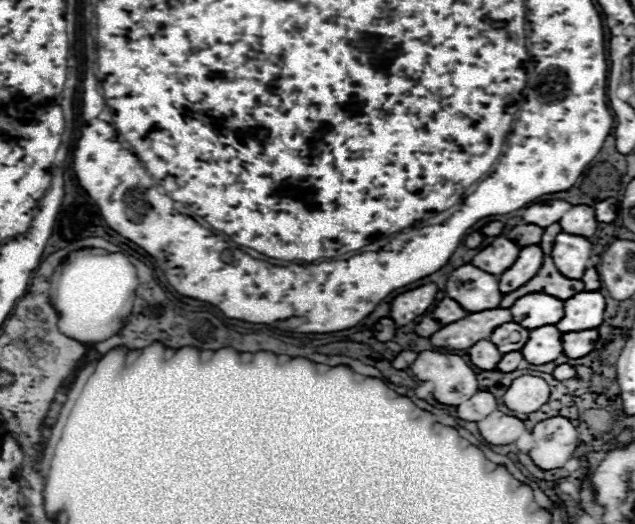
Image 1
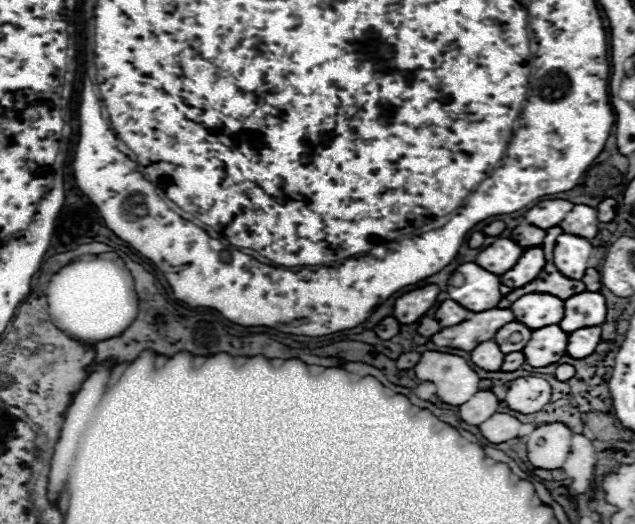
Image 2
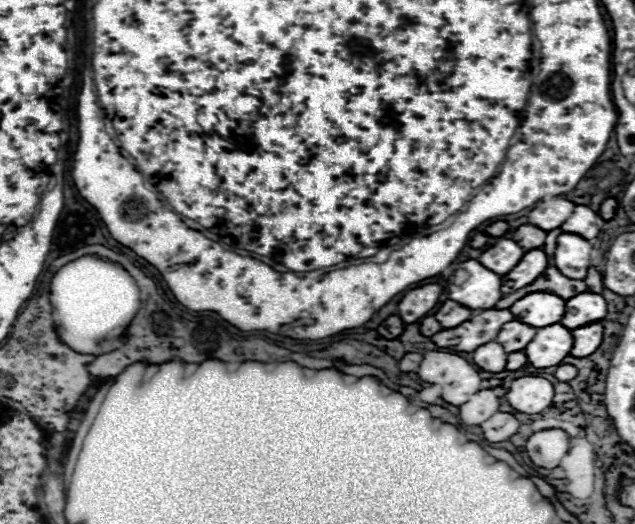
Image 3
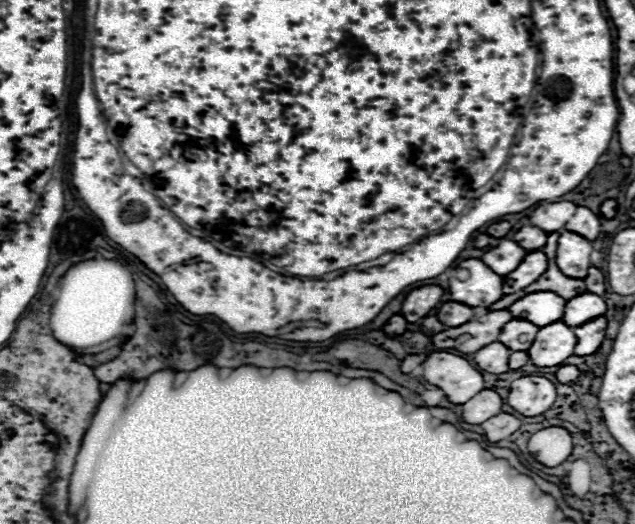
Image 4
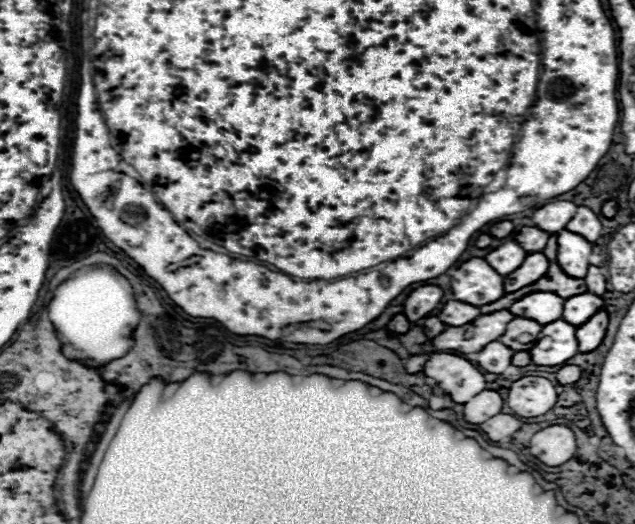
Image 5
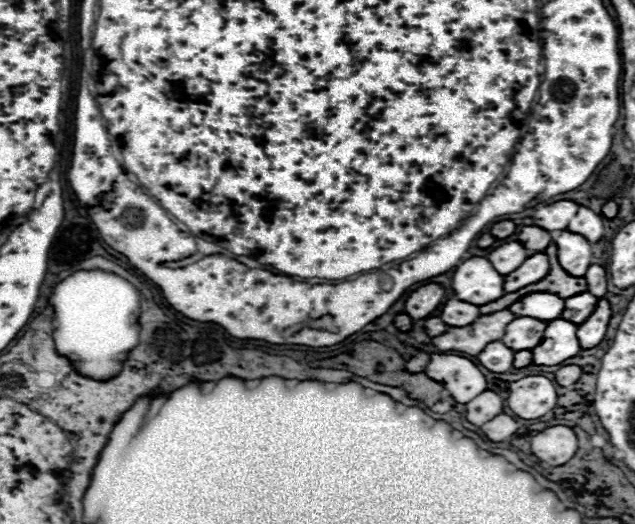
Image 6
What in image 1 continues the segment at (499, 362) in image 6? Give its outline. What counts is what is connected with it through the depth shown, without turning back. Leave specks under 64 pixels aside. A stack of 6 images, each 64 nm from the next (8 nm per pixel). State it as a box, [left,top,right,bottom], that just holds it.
[468,340,502,370]

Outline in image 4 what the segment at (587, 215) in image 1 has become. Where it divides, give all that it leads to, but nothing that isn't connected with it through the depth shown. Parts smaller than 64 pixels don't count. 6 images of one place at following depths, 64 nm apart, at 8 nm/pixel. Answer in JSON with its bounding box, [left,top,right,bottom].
[564,206,600,240]

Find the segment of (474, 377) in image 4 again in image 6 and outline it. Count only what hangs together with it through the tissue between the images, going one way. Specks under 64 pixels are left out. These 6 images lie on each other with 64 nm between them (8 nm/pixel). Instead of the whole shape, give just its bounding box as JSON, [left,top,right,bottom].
[424,354,486,404]

